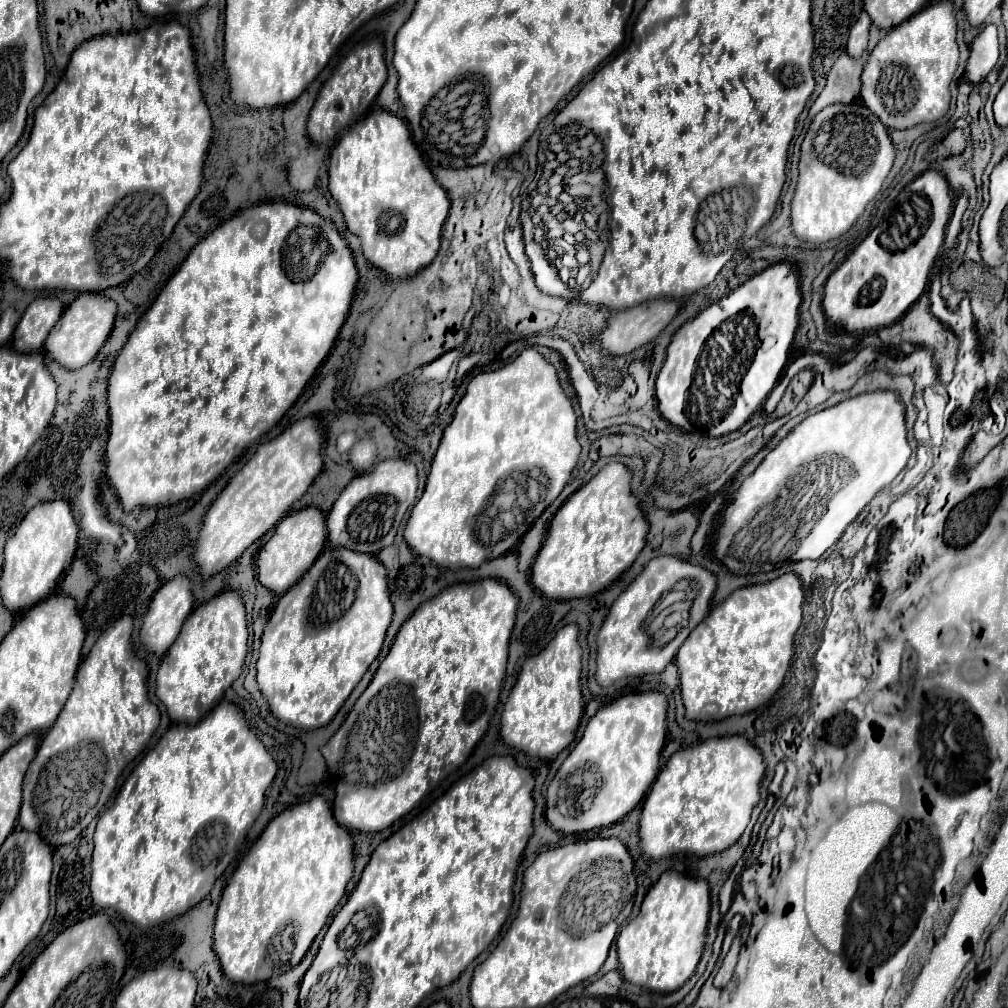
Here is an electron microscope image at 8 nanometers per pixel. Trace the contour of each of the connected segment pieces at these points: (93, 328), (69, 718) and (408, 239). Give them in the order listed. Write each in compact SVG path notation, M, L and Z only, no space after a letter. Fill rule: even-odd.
M79 294L71 302L71 306L63 312L57 326L53 326L53 330L49 332L49 336L45 340L47 354L57 364L61 364L63 368L69 368L69 370L89 364L97 356L97 350L101 350L101 346L105 344L105 338L109 338L109 334L113 330L115 312L117 312L117 306L107 296L103 296L103 294Z
M121 618L105 634L99 636L89 656L79 666L75 688L69 700L65 702L57 722L43 736L39 750L23 780L23 804L19 810L19 826L23 830L37 832L41 840L49 846L71 844L77 836L81 836L81 832L111 798L123 768L137 758L137 754L147 746L159 726L159 710L147 700L147 666L131 650L131 628L131 618Z
M373 110L365 118L357 120L339 138L329 158L329 190L343 210L347 228L361 238L365 258L375 268L379 268L387 280L403 280L415 276L421 268L431 264L439 250L441 228L449 214L451 202L447 198L447 192L439 186L439 182L427 168L419 150L413 146L411 134L401 116L385 110ZM385 216L389 220L393 216L399 218L399 228L387 228L383 222Z

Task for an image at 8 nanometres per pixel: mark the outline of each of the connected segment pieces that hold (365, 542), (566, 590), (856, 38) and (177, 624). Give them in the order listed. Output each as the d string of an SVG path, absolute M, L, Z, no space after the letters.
M393 458L379 462L373 472L355 476L341 496L335 500L327 516L327 538L331 546L341 546L365 554L377 554L381 548L393 544L399 524L417 496L417 468L415 464Z
M611 462L557 510L531 566L531 582L553 600L593 596L611 586L637 560L647 530L649 524L631 494L629 468Z
M861 12L859 20L849 32L849 42L847 42L847 54L853 58L861 58L861 54L867 50L867 40L869 40L869 26L871 18L867 12Z
M177 576L171 582L163 584L155 592L155 596L149 604L149 610L143 618L143 626L141 626L141 634L139 634L139 642L143 644L143 648L151 654L163 656L169 650L169 646L175 642L175 638L191 610L193 610L193 594L191 594L191 584L185 576Z

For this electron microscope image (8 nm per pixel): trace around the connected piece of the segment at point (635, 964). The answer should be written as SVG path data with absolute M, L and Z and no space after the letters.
M665 872L647 892L641 910L617 936L619 968L627 982L655 992L675 992L695 972L707 936L709 886L701 878Z

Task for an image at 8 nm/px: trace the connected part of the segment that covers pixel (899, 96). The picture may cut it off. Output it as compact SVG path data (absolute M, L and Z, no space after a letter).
M939 2L923 8L879 40L861 76L861 98L887 128L911 128L921 122L937 120L949 110L949 82L959 62L955 34L957 22L953 4Z

